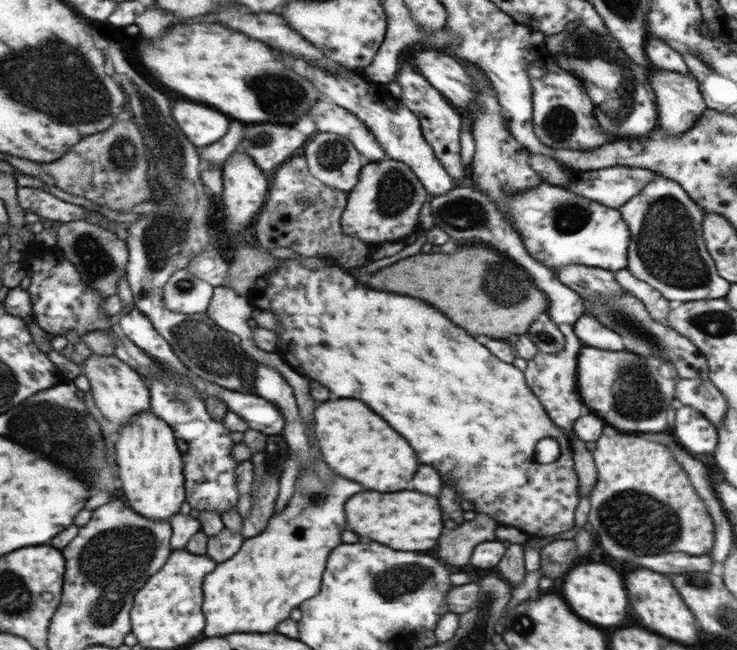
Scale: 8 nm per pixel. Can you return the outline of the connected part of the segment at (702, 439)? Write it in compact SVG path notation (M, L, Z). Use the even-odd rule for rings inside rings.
M682 405L675 410L673 422L675 440L689 452L695 454L709 454L715 448L718 434L710 420L691 406Z

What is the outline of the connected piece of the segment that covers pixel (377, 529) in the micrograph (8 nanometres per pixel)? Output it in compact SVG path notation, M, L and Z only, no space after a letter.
M401 490L395 494L379 494L379 492L355 494L355 498L347 502L347 528L353 530L357 536L383 542L383 546L391 546L393 550L411 550L411 552L433 548L437 536L443 530L437 500L411 490Z

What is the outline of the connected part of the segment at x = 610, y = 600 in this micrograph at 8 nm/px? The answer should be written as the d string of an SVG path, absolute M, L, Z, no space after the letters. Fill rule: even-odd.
M585 564L585 566L577 566L569 570L567 576L563 578L561 594L563 598L567 598L567 602L571 602L571 610L575 610L579 618L595 626L615 628L615 626L621 626L621 622L625 620L627 596L625 596L623 582L619 574L605 564Z

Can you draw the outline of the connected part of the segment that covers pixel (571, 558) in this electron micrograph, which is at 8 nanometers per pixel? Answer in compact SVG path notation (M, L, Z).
M556 539L542 546L539 552L539 564L543 576L551 580L561 578L569 568L575 566L577 554L572 539Z

